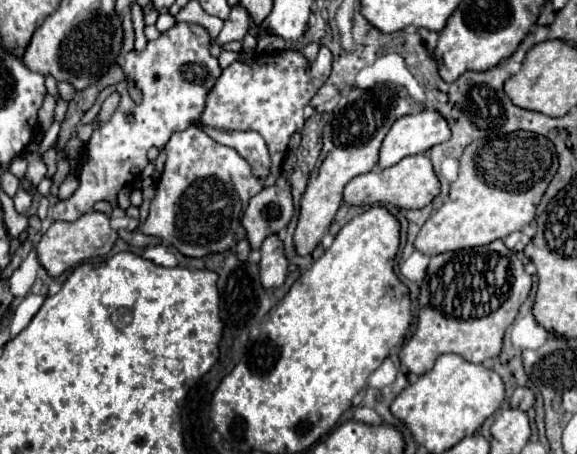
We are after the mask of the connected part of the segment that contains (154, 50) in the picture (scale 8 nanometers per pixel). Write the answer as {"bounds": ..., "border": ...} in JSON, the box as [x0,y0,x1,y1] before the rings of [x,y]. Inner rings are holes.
{"bounds":[52,23,222,221],"border":[[[176,23],[172,29],[162,33],[156,41],[148,41],[144,51],[130,51],[124,55],[124,75],[138,83],[142,91],[142,103],[136,105],[130,95],[126,83],[116,83],[100,91],[96,103],[90,111],[84,113],[82,123],[94,123],[102,103],[114,91],[120,93],[120,103],[104,125],[96,127],[92,139],[86,147],[86,155],[82,155],[80,165],[80,187],[78,191],[64,201],[58,201],[52,211],[56,221],[74,221],[84,213],[90,213],[94,203],[106,199],[114,205],[114,217],[124,215],[124,211],[116,205],[116,195],[120,187],[134,181],[142,169],[148,165],[146,153],[152,147],[162,149],[172,133],[184,131],[190,125],[200,125],[200,113],[206,105],[206,95],[212,91],[212,85],[218,81],[222,67],[218,59],[210,55],[210,37],[208,31],[196,23]],[[128,115],[134,115],[134,121],[128,121]]]}

